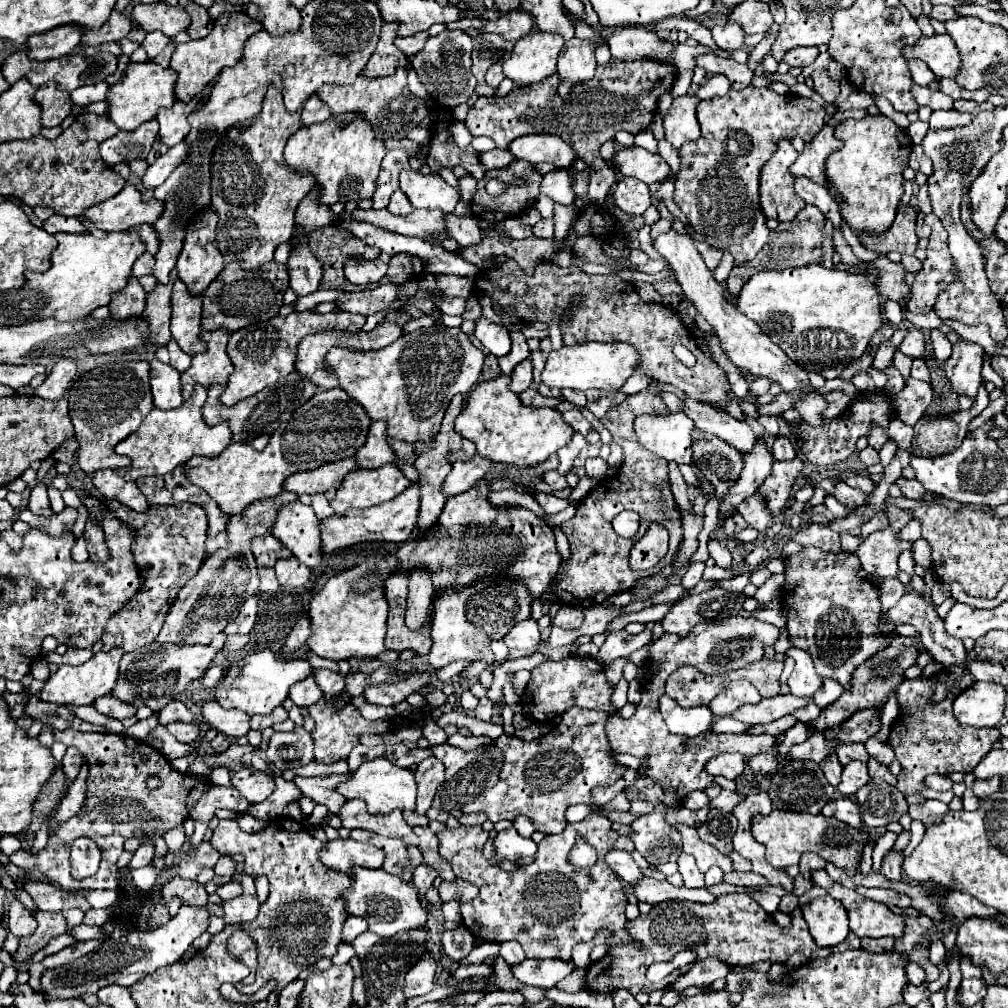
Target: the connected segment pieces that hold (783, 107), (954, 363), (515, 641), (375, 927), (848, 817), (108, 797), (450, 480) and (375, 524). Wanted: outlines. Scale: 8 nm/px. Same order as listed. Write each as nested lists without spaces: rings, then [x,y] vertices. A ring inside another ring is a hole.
[[[754,85],[746,87],[744,91],[728,91],[726,97],[716,97],[702,101],[696,111],[698,123],[700,123],[700,139],[686,143],[678,155],[682,161],[682,171],[676,179],[676,191],[674,191],[674,203],[680,207],[688,223],[706,237],[708,233],[714,235],[710,239],[720,251],[726,251],[734,257],[734,265],[740,267],[748,261],[752,261],[758,251],[768,241],[770,229],[766,225],[766,215],[760,207],[760,169],[770,159],[770,155],[776,151],[776,143],[780,137],[800,137],[804,141],[810,141],[822,127],[826,111],[822,105],[798,97],[798,95],[778,95],[772,89],[758,89]]]
[[[962,341],[954,345],[952,357],[944,363],[944,371],[956,395],[976,397],[978,387],[982,383],[982,375],[980,375],[982,355],[984,351],[976,343]]]
[[[526,619],[516,623],[502,639],[510,649],[526,649],[532,651],[540,643],[540,627],[534,619]]]
[[[356,867],[350,887],[340,895],[348,915],[356,915],[368,921],[368,929],[380,937],[392,937],[404,929],[416,929],[426,925],[426,911],[418,901],[418,893],[410,883],[400,881],[398,877],[384,873],[382,869],[360,869]]]
[[[838,797],[830,803],[826,803],[822,807],[822,813],[824,815],[830,815],[830,817],[836,817],[838,821],[844,821],[848,823],[850,827],[856,827],[856,829],[862,829],[862,819],[860,819],[860,809],[858,805],[848,799],[848,797]]]
[[[74,729],[66,731],[54,731],[54,739],[62,741],[66,747],[74,745],[82,751],[82,755],[90,763],[90,775],[88,775],[88,797],[78,815],[62,823],[56,831],[52,831],[52,837],[46,845],[46,849],[38,855],[20,849],[9,856],[10,861],[17,867],[24,867],[26,871],[36,869],[44,873],[52,883],[62,887],[64,891],[76,891],[76,889],[118,889],[118,867],[116,861],[122,853],[124,841],[128,837],[150,837],[150,835],[162,835],[168,831],[168,827],[180,825],[188,815],[194,803],[200,799],[200,795],[210,787],[208,781],[198,779],[194,775],[182,775],[174,771],[168,763],[168,759],[154,749],[152,745],[128,737],[128,735],[116,735],[116,733],[82,733]],[[150,775],[158,775],[162,779],[162,785],[158,789],[148,789],[146,779]],[[78,837],[90,837],[102,851],[102,863],[94,877],[88,879],[74,879],[70,875],[70,845]]]
[[[478,453],[472,457],[472,461],[454,461],[450,475],[444,479],[444,493],[458,495],[468,491],[492,469],[492,465],[494,463],[490,459],[482,459]]]
[[[412,483],[406,491],[402,491],[396,499],[382,503],[380,507],[368,507],[368,511],[352,511],[352,515],[332,515],[328,519],[320,521],[322,531],[322,549],[324,553],[332,553],[336,549],[346,549],[356,543],[366,541],[394,541],[404,543],[410,539],[416,521],[418,521],[418,509],[420,509],[420,483]]]

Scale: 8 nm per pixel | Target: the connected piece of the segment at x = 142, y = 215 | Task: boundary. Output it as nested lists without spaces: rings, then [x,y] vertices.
[[[126,185],[116,197],[98,203],[96,207],[90,207],[84,215],[98,225],[98,229],[102,231],[118,231],[124,227],[136,227],[140,223],[154,223],[156,219],[160,219],[160,215],[164,213],[164,203],[158,199],[150,199],[148,203],[142,201],[142,193],[134,187],[134,185]]]

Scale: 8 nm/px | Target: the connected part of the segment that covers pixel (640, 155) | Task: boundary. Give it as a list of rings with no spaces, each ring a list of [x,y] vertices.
[[[636,145],[628,147],[628,149],[620,149],[614,157],[614,167],[622,175],[636,177],[648,185],[654,181],[666,179],[670,173],[668,163],[664,163],[658,153],[650,153]]]

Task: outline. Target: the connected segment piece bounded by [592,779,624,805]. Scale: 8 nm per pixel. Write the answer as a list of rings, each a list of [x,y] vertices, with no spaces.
[[[624,779],[616,781],[616,783],[610,785],[610,787],[594,787],[594,789],[592,789],[592,799],[594,799],[596,803],[600,803],[600,805],[606,805],[606,803],[610,803],[610,801],[616,797],[616,793],[620,793],[622,789],[624,789]]]

